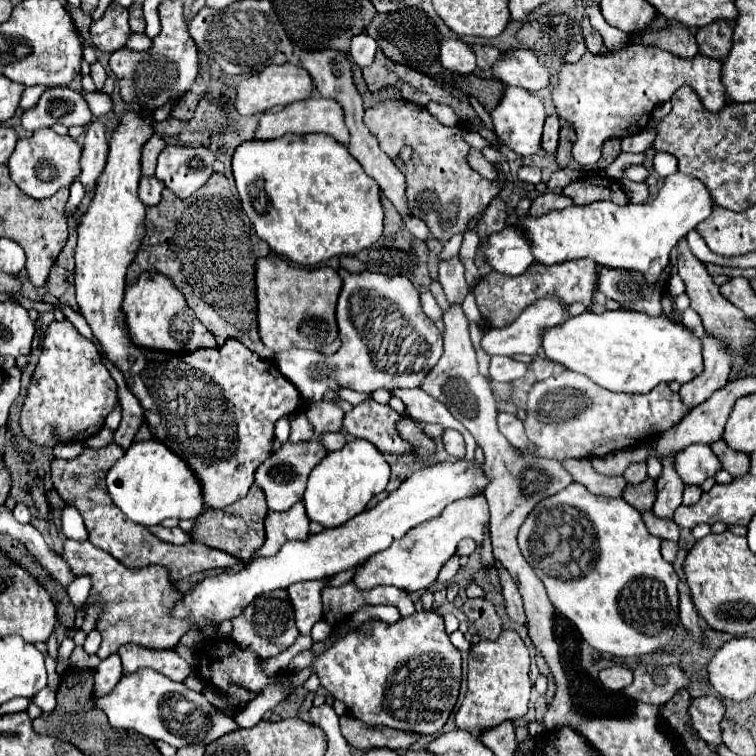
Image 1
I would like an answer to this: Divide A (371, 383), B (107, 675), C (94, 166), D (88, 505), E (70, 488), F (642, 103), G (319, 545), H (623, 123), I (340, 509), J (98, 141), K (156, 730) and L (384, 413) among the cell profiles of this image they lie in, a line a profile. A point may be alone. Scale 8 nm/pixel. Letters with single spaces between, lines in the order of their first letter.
A
B
C J
D E
F H
G
I
K
L

